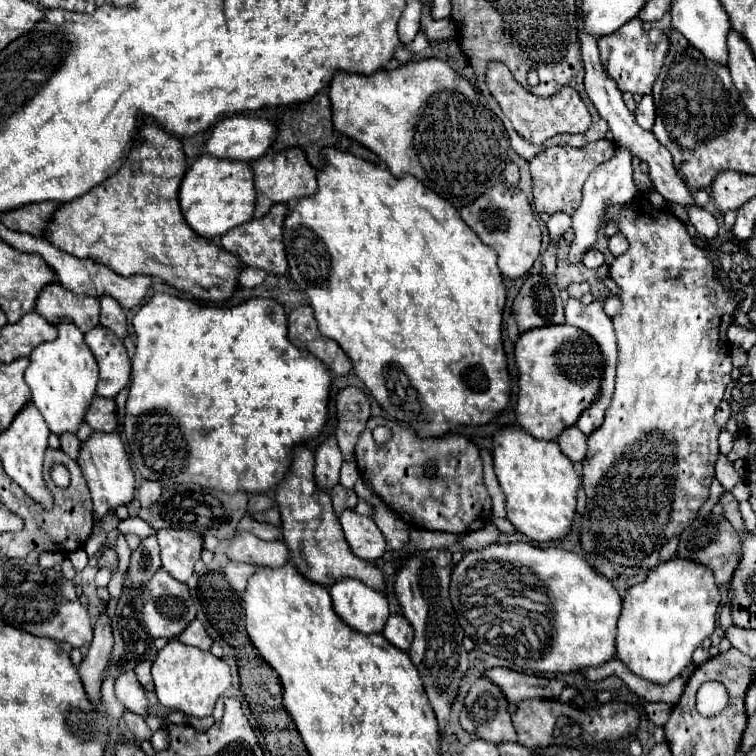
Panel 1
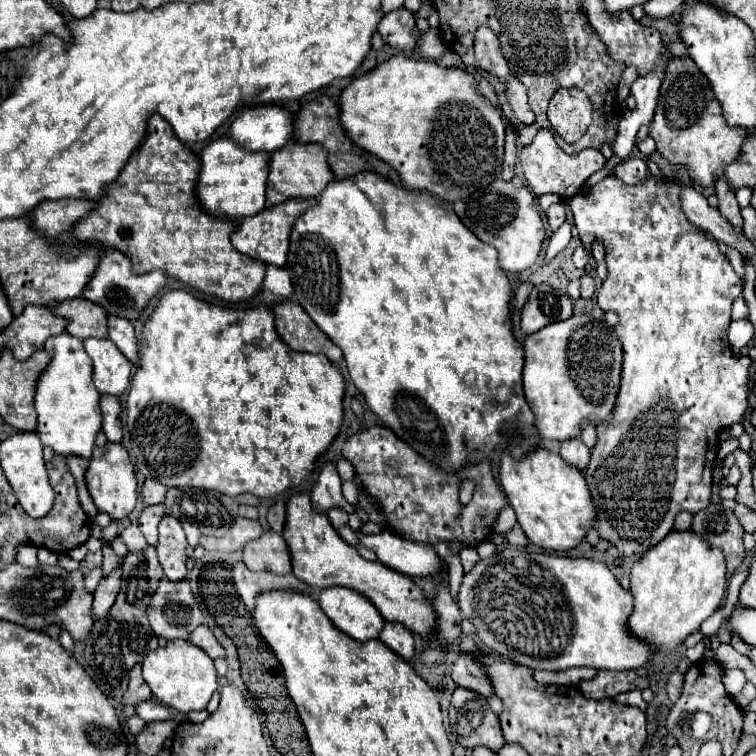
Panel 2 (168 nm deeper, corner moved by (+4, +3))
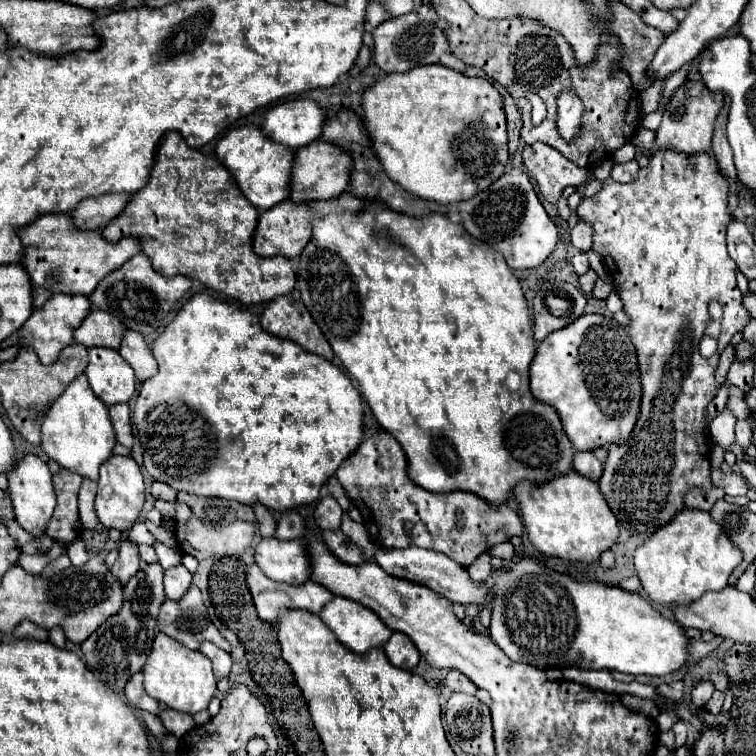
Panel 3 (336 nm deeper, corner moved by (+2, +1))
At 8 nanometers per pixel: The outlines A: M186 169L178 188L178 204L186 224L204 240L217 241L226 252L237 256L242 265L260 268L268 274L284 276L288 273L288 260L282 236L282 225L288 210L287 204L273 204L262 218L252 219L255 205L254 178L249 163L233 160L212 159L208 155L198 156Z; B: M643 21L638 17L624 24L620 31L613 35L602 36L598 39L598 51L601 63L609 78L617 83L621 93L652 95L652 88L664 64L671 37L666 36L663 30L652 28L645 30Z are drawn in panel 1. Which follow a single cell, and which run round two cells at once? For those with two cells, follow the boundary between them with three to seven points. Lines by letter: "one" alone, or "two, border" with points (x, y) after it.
A: two, border (251, 219), (245, 220), (229, 229), (216, 240)
B: one

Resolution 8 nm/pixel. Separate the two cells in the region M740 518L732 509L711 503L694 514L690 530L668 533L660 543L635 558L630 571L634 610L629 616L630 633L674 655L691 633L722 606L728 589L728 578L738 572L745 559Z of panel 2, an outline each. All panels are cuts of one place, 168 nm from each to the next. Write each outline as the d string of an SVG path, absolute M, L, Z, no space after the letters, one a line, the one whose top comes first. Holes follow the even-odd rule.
M712 502L706 509L694 514L690 531L700 535L709 545L721 549L729 577L738 572L746 557L743 542L746 532L734 510Z
M675 529L648 552L635 558L629 575L629 592L634 598L634 610L628 619L630 633L653 648L665 648L671 655L722 606L729 578L721 549L709 545L694 531Z

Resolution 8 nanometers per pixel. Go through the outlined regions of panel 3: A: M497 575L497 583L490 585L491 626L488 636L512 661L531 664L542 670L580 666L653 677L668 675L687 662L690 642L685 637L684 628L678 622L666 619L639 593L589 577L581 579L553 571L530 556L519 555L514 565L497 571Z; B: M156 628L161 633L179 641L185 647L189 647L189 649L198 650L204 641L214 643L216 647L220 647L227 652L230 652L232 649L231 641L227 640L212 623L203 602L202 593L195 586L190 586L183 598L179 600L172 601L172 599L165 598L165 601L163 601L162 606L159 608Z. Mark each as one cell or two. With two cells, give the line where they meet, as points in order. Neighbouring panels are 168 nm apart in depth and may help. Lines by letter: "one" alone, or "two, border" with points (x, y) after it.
A: one
B: one

